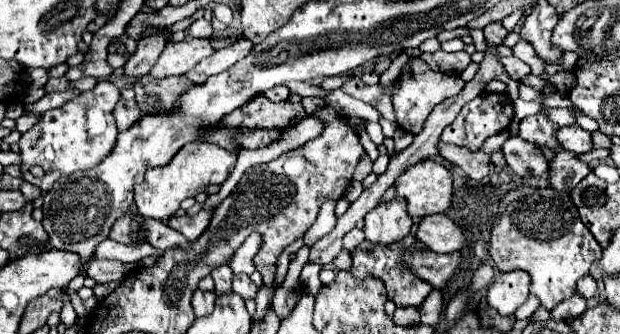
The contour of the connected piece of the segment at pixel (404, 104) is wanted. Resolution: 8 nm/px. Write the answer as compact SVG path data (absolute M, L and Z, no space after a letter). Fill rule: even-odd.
M413 59L401 75L401 83L397 87L397 91L393 91L393 107L395 107L395 115L397 115L397 125L409 133L419 133L423 129L425 119L429 117L429 113L433 111L435 105L439 105L441 101L445 101L447 97L457 95L461 89L465 87L465 81L457 75L445 75L445 73L437 73L431 71L429 65L421 59Z

